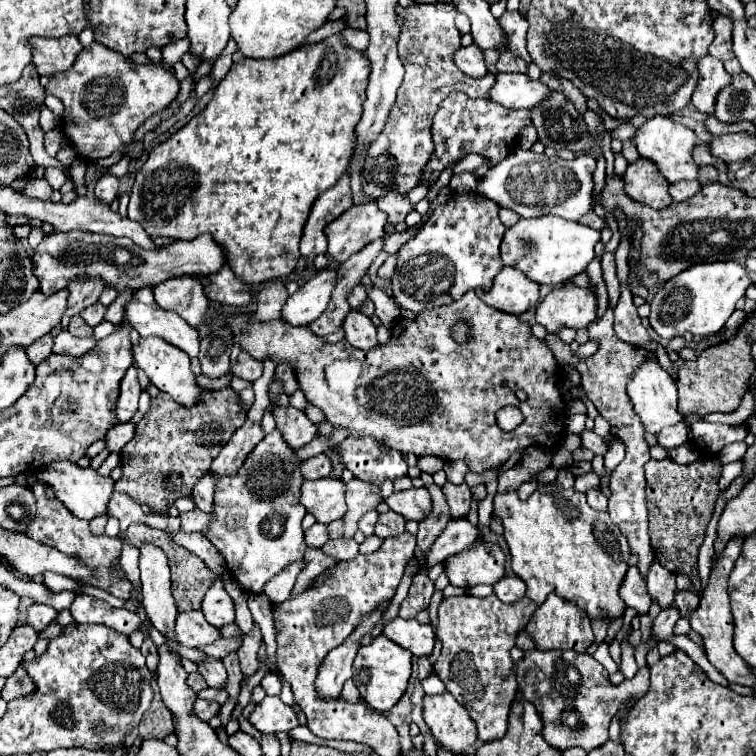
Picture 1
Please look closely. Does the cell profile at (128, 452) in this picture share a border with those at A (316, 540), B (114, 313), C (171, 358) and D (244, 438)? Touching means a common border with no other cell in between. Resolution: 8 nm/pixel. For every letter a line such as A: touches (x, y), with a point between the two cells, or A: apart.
A: apart
B: apart
C: touches (181, 405)
D: touches (226, 443)

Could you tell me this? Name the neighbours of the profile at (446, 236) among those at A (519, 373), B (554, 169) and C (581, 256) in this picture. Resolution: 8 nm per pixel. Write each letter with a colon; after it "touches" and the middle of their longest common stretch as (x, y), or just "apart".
A: touches (449, 303)
B: touches (489, 199)
C: touches (499, 247)

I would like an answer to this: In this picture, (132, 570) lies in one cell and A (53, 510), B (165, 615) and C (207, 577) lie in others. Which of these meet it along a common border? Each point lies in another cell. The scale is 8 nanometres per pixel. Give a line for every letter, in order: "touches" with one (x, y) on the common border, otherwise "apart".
A: touches (121, 551)
B: touches (138, 567)
C: touches (131, 543)

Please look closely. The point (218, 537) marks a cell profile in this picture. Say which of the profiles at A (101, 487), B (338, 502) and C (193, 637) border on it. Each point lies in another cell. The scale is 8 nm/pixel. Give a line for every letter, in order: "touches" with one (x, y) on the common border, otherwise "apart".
A: apart
B: touches (300, 502)
C: apart

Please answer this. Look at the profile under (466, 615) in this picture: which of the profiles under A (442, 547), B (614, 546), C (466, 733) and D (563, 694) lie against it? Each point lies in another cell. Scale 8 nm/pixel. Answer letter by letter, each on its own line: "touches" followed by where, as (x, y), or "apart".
A: apart
B: touches (532, 600)
C: touches (468, 712)
D: touches (515, 677)

